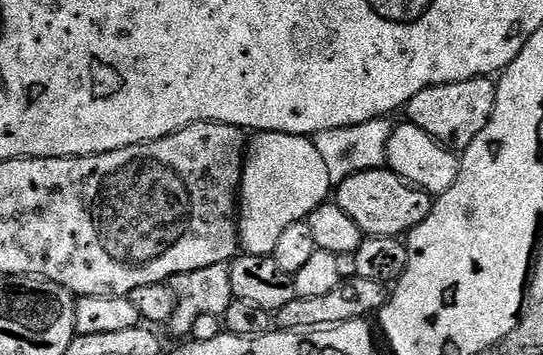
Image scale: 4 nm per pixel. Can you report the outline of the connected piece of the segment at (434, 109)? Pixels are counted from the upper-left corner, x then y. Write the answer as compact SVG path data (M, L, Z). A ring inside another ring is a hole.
M492 77L472 78L451 84L439 84L431 88L423 88L403 108L404 117L415 128L423 128L427 136L443 143L454 152L463 152L487 128L491 120L491 112L497 99L497 83Z

